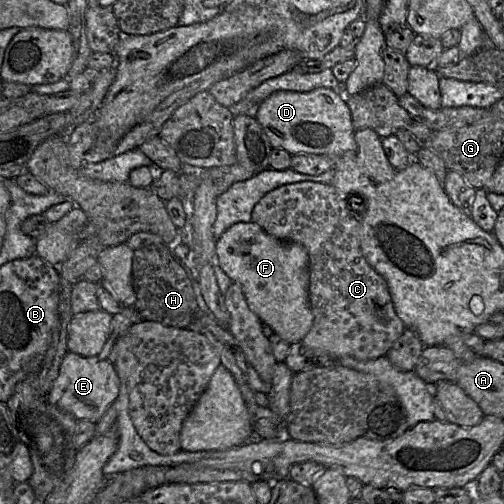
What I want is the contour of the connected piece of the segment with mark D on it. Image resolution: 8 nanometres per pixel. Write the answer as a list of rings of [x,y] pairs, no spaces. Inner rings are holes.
[[[328,88],[305,93],[274,92],[260,104],[255,118],[271,147],[283,149],[290,155],[317,154],[339,158],[355,147],[355,130],[345,96]]]

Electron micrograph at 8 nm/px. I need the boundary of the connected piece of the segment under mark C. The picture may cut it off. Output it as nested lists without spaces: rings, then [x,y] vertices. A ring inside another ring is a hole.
[[[311,181],[285,184],[268,192],[258,201],[258,203],[253,208],[251,222],[258,224],[267,234],[279,240],[302,244],[308,252],[310,272],[309,301],[314,315],[314,321],[310,331],[306,337],[301,340],[301,342],[305,346],[322,350],[334,356],[350,356],[357,360],[376,359],[387,355],[392,345],[405,331],[406,326],[397,315],[387,282],[369,265],[362,253],[360,246],[361,221],[359,220],[359,216],[356,216],[355,210],[348,209],[345,197],[346,194],[338,191],[331,184],[322,184]]]

